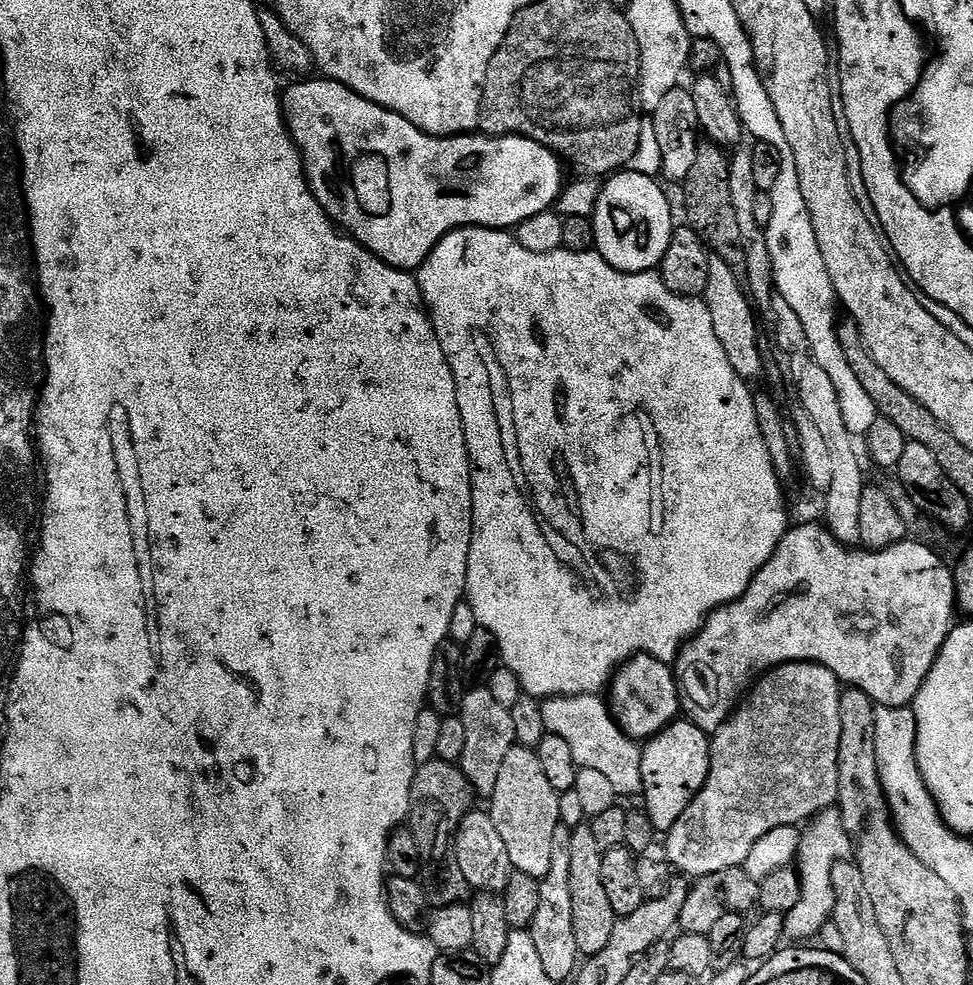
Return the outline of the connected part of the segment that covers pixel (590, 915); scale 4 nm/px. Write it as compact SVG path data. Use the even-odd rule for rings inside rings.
M587 823L578 825L568 840L568 881L566 881L566 887L572 899L576 951L584 958L606 950L606 942L610 942L610 934L614 934L614 926L618 919L614 906L610 906L610 901L606 898L606 890L602 887L603 857L604 852L594 838L594 830L591 826Z

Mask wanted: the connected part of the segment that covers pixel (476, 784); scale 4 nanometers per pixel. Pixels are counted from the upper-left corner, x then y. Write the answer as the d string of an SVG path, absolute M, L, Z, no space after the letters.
M480 686L473 692L463 693L458 704L458 715L462 726L466 726L466 746L470 746L462 750L458 767L464 772L464 777L471 782L473 793L477 797L491 798L494 786L498 786L498 770L502 770L506 754L510 754L510 750L518 744L511 710L502 706L502 702L497 702L487 687Z

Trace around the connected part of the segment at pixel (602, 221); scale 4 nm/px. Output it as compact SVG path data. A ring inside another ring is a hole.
M621 170L603 181L596 211L590 219L596 231L595 251L619 272L650 272L659 269L660 259L670 246L674 231L668 196L646 174Z

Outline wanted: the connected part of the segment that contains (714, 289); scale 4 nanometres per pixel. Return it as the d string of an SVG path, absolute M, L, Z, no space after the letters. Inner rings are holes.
M709 255L710 270L706 277L706 290L702 297L704 305L708 307L710 319L714 321L714 334L718 334L718 342L722 342L722 350L726 350L726 358L730 358L730 366L746 382L763 370L764 364L760 361L760 340L762 344L762 332L758 327L758 316L752 313L754 304L746 295L745 285L722 262L722 258Z

